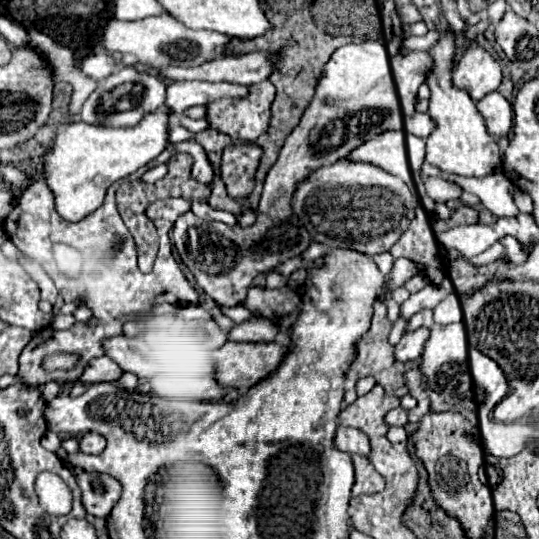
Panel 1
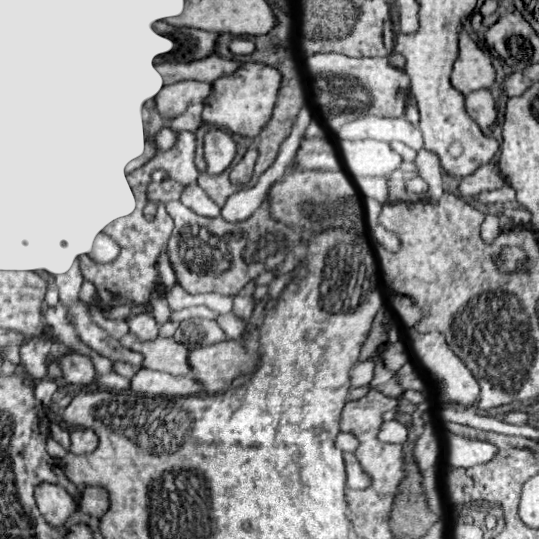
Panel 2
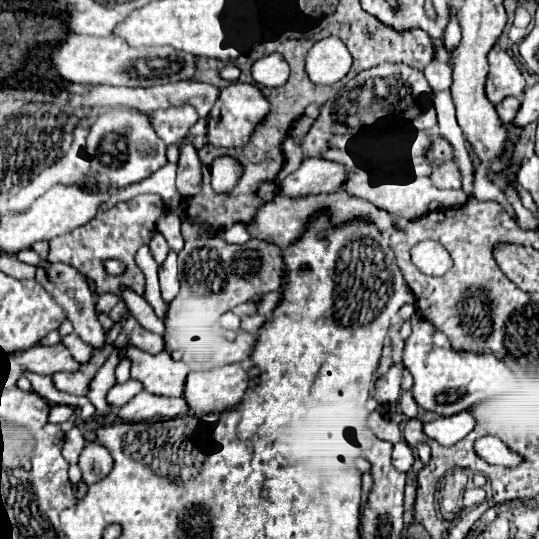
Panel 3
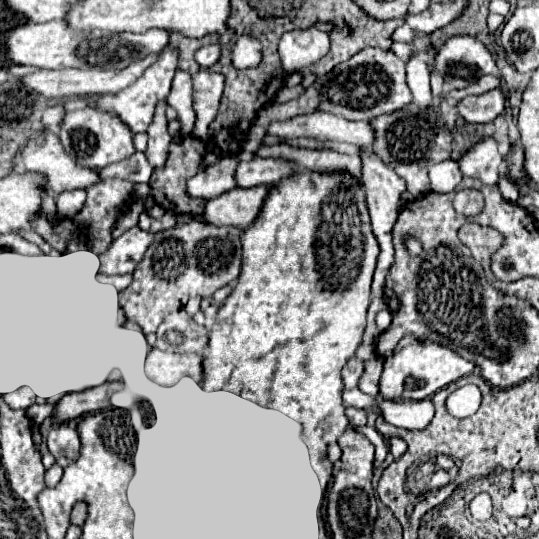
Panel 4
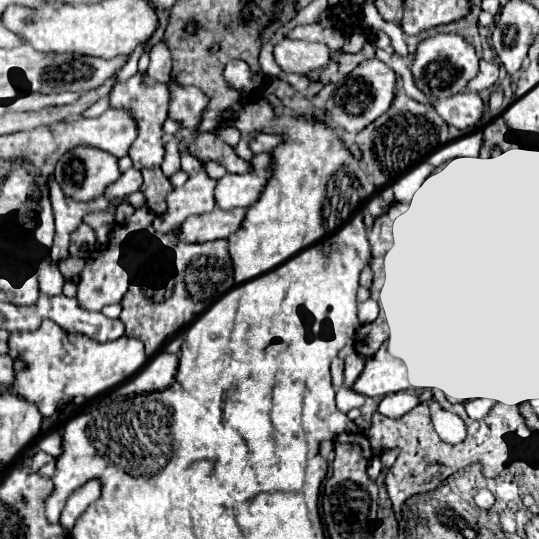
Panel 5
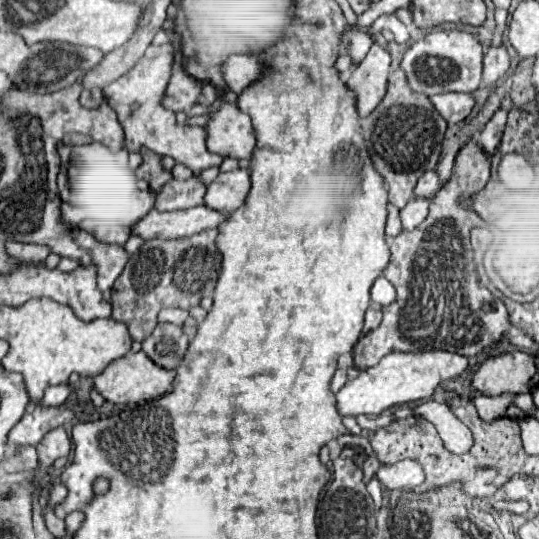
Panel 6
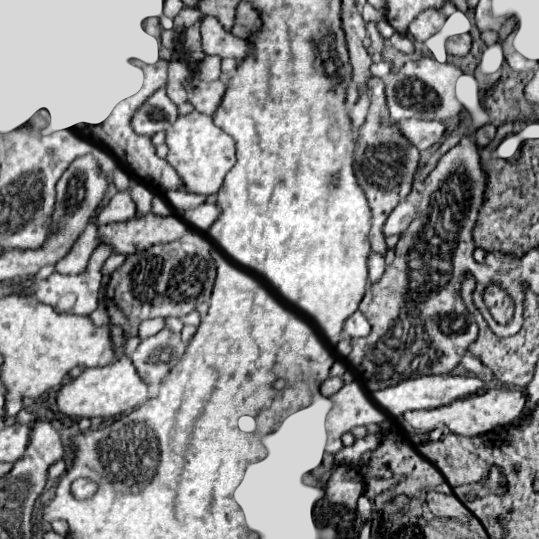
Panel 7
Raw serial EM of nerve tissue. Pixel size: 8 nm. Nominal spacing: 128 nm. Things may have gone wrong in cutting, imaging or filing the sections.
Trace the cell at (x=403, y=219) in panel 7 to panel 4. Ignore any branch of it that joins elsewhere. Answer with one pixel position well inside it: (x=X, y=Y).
(x=483, y=162)

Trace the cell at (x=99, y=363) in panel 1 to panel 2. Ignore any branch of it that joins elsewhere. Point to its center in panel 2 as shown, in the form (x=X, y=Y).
(x=78, y=370)

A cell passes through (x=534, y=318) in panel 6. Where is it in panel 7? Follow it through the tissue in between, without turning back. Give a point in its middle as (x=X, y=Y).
(x=513, y=360)

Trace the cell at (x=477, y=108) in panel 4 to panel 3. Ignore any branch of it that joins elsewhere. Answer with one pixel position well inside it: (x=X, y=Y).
(x=538, y=100)

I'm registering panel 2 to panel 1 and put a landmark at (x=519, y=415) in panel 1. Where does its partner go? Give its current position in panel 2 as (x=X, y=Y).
(x=502, y=420)

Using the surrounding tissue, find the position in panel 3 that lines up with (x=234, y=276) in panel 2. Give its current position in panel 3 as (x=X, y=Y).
(x=248, y=296)

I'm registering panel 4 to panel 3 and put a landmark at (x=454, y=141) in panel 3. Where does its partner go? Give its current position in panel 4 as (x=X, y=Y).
(x=432, y=126)

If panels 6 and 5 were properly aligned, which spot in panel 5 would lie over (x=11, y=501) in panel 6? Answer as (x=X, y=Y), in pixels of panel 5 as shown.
(x=3, y=499)

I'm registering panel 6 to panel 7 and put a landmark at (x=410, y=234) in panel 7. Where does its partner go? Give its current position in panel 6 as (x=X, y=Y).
(x=428, y=205)

